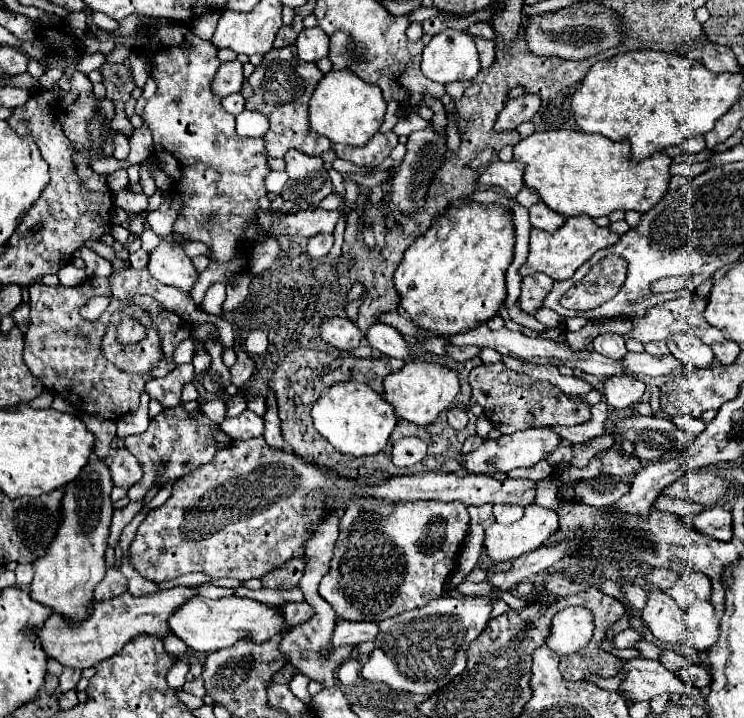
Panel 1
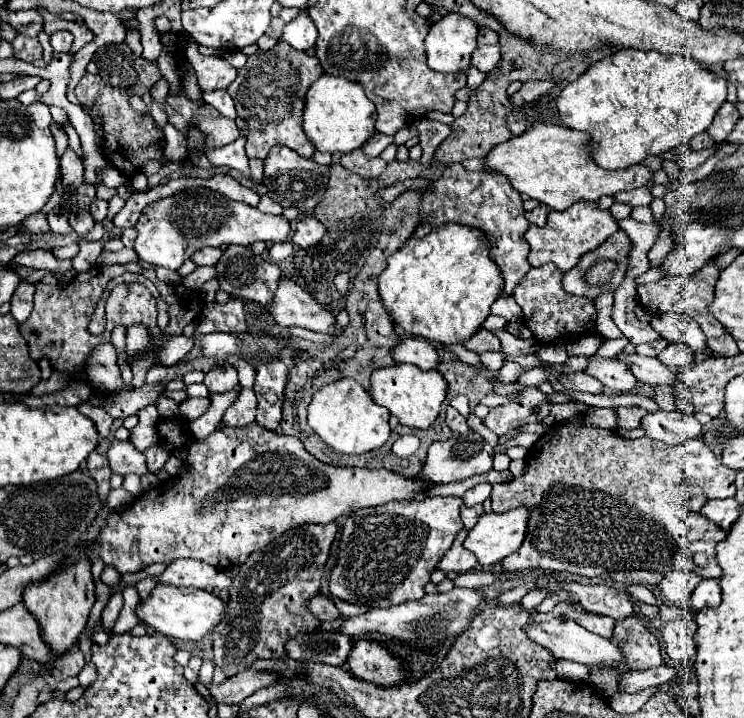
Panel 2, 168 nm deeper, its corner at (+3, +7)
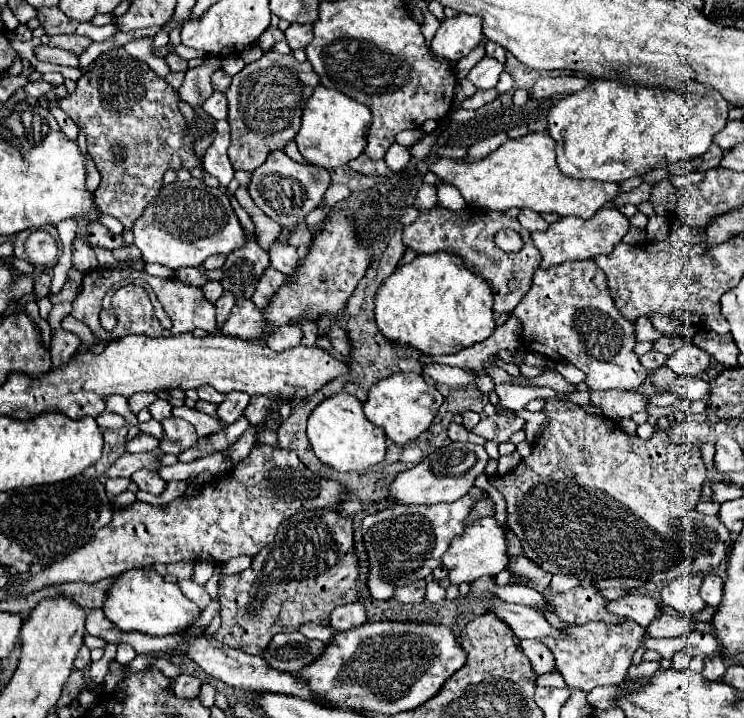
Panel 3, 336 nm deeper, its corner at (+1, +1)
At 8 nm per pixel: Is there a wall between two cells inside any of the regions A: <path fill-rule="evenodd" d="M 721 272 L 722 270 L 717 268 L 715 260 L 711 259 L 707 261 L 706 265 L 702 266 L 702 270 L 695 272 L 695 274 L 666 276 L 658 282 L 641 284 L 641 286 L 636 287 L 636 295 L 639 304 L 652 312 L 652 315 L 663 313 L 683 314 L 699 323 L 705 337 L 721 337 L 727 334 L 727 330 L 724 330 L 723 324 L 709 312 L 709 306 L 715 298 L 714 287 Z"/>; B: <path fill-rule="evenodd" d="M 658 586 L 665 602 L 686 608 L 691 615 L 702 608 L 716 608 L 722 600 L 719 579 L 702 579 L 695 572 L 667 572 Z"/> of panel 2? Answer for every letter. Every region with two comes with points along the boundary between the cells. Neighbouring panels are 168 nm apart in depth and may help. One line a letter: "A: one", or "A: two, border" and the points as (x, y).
A: one
B: two, border (701, 578), (694, 588), (686, 608)

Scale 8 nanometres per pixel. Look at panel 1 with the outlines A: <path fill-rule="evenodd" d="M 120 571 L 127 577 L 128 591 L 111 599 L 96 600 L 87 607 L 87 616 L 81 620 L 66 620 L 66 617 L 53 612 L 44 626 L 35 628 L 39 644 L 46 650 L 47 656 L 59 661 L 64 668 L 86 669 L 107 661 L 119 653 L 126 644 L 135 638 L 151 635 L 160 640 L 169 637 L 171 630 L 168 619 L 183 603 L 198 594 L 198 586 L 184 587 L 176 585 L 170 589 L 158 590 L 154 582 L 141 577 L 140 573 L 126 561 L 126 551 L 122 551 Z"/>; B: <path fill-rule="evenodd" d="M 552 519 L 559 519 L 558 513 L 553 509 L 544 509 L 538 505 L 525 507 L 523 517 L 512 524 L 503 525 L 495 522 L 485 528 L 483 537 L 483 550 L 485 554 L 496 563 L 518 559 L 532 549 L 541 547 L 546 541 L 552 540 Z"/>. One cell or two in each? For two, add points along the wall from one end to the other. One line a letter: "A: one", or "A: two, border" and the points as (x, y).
A: two, border (157, 590), (139, 595), (128, 591)
B: one

